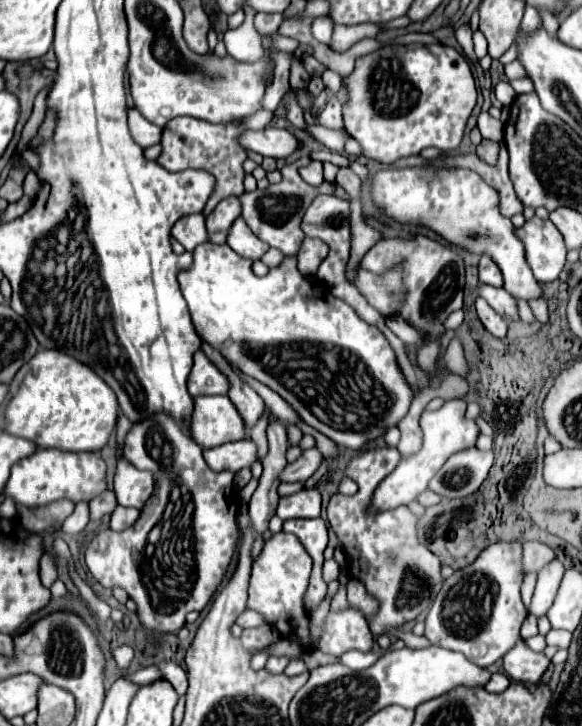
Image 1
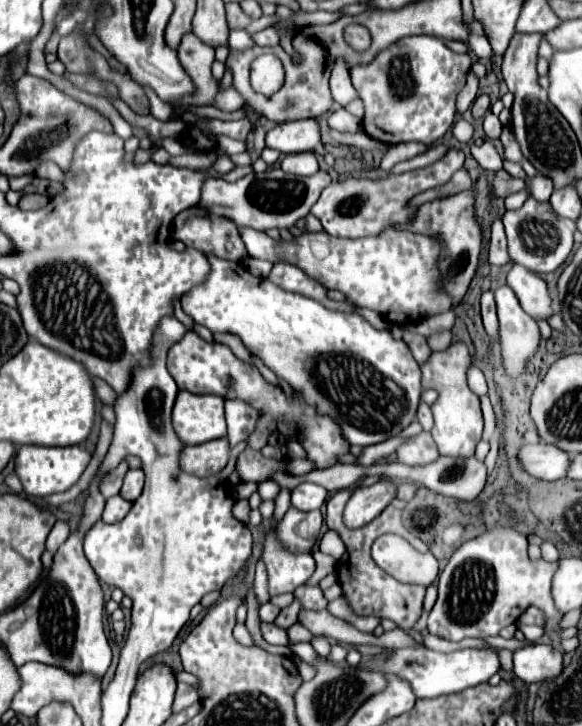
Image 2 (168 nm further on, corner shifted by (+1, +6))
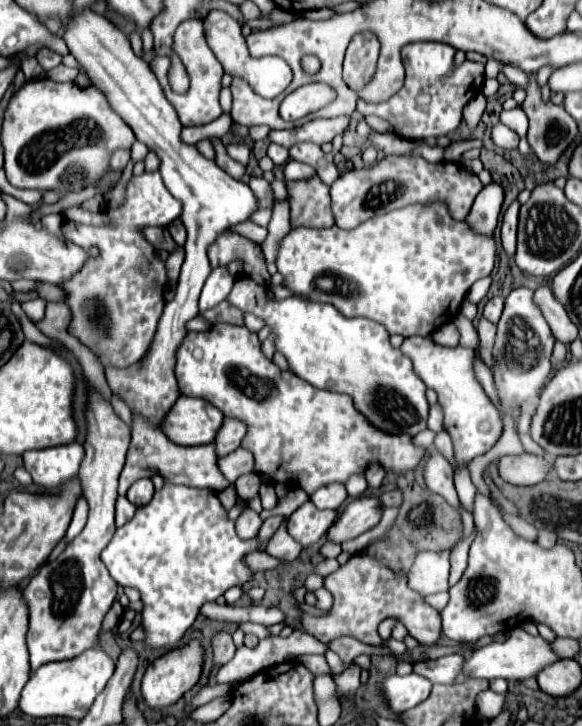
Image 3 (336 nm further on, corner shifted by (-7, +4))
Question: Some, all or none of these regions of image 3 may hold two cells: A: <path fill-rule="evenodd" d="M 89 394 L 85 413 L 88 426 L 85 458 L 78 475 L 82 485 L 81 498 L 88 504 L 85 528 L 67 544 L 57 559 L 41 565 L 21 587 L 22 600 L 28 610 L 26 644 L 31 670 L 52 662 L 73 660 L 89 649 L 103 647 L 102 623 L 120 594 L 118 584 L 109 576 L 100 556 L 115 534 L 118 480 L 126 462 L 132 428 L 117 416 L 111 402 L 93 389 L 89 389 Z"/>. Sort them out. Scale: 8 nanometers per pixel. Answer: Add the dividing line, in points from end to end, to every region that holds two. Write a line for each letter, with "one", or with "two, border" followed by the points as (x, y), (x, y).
A: one

